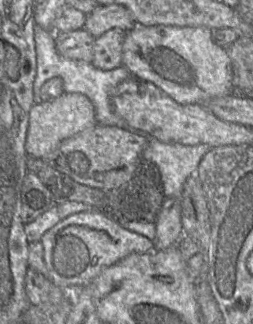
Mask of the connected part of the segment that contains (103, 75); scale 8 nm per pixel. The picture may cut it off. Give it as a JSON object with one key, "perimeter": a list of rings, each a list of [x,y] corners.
{"perimeter":[[[35,24],[34,28],[36,44],[36,76],[34,81],[34,95],[39,95],[42,85],[52,78],[59,77],[63,81],[63,89],[66,93],[81,93],[89,98],[95,108],[95,117],[98,125],[114,126],[148,136],[147,133],[130,127],[113,110],[109,93],[113,87],[122,81],[132,77],[132,74],[125,67],[117,67],[112,70],[101,70],[92,63],[82,60],[66,59],[60,56],[56,49],[55,32],[45,30]]]}

